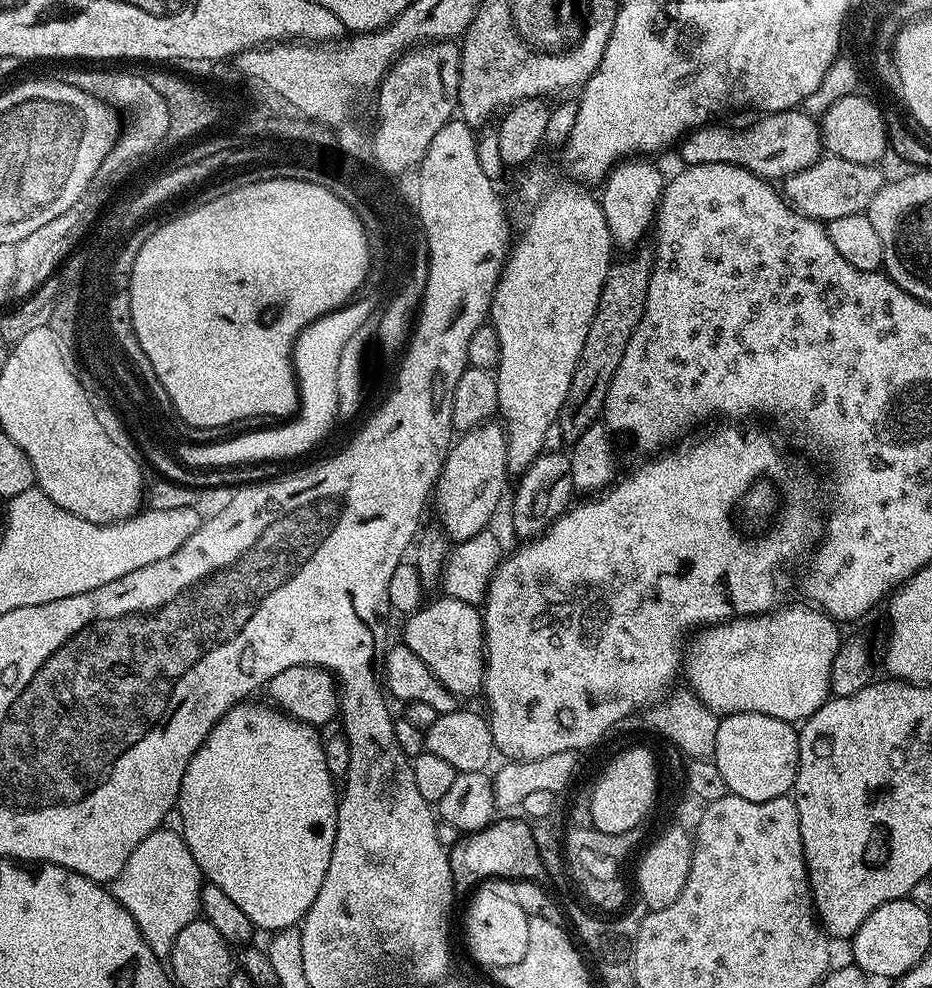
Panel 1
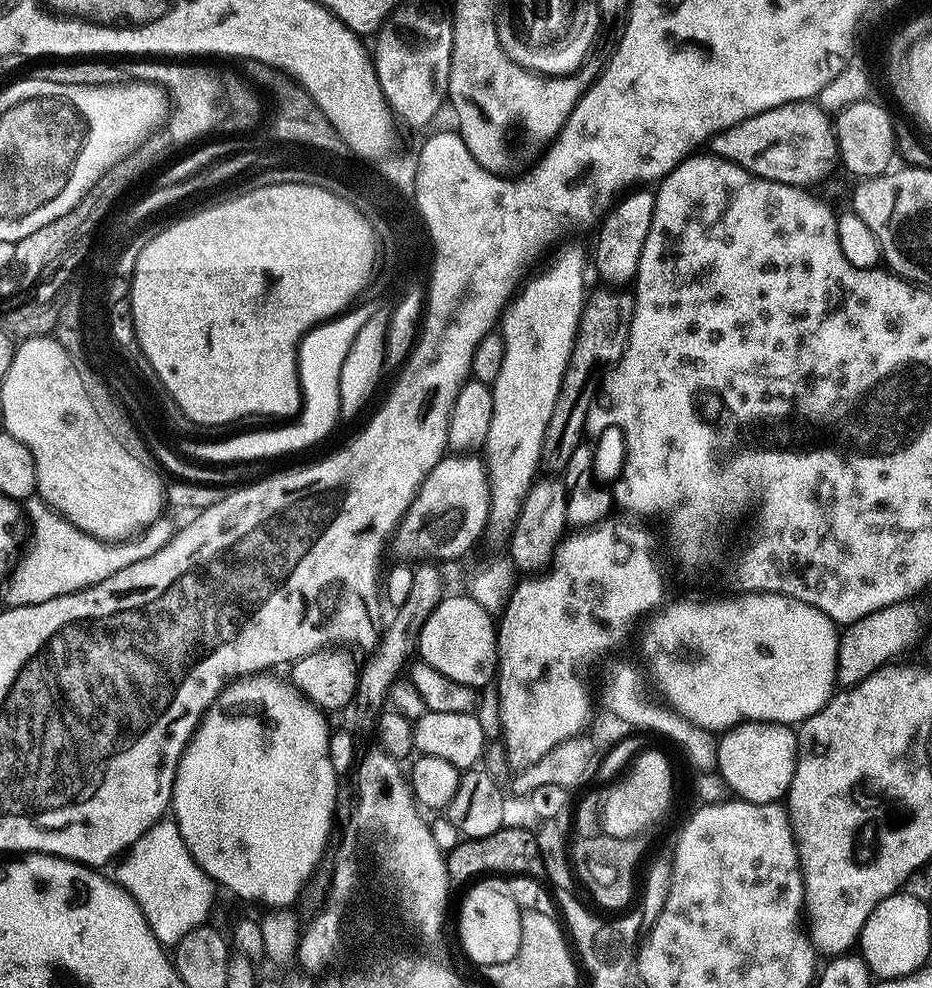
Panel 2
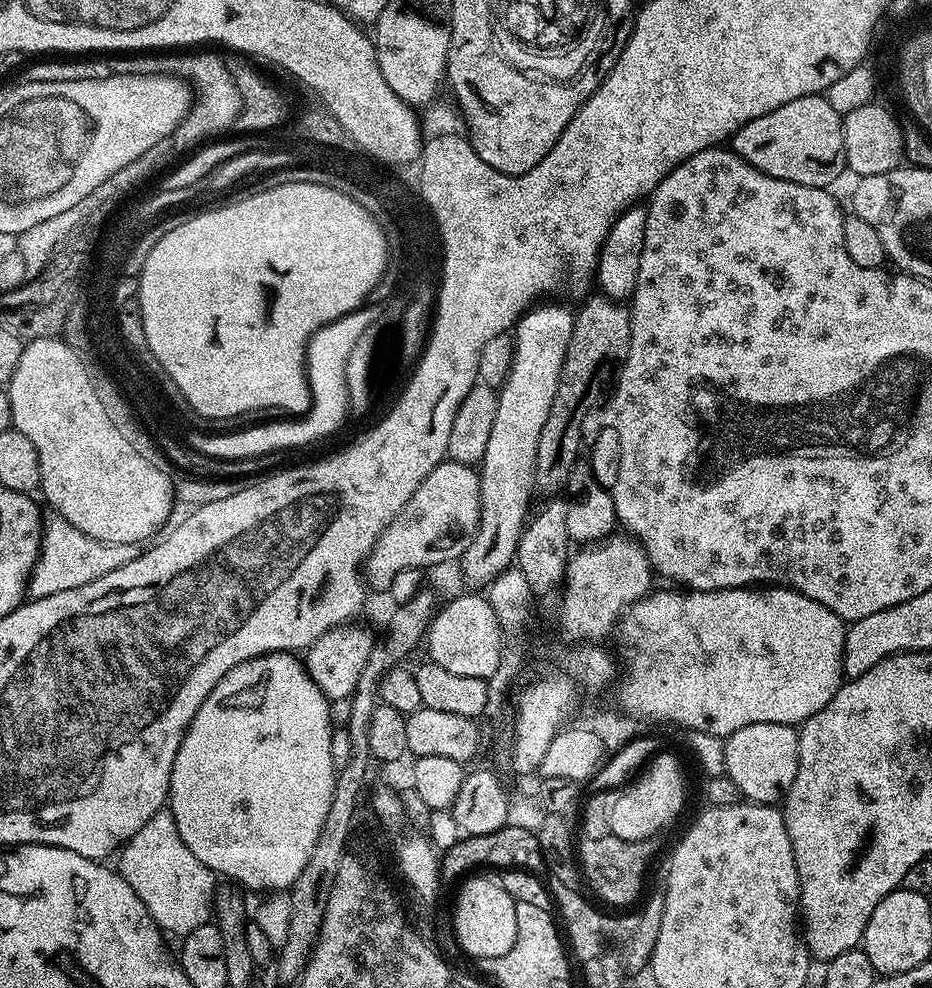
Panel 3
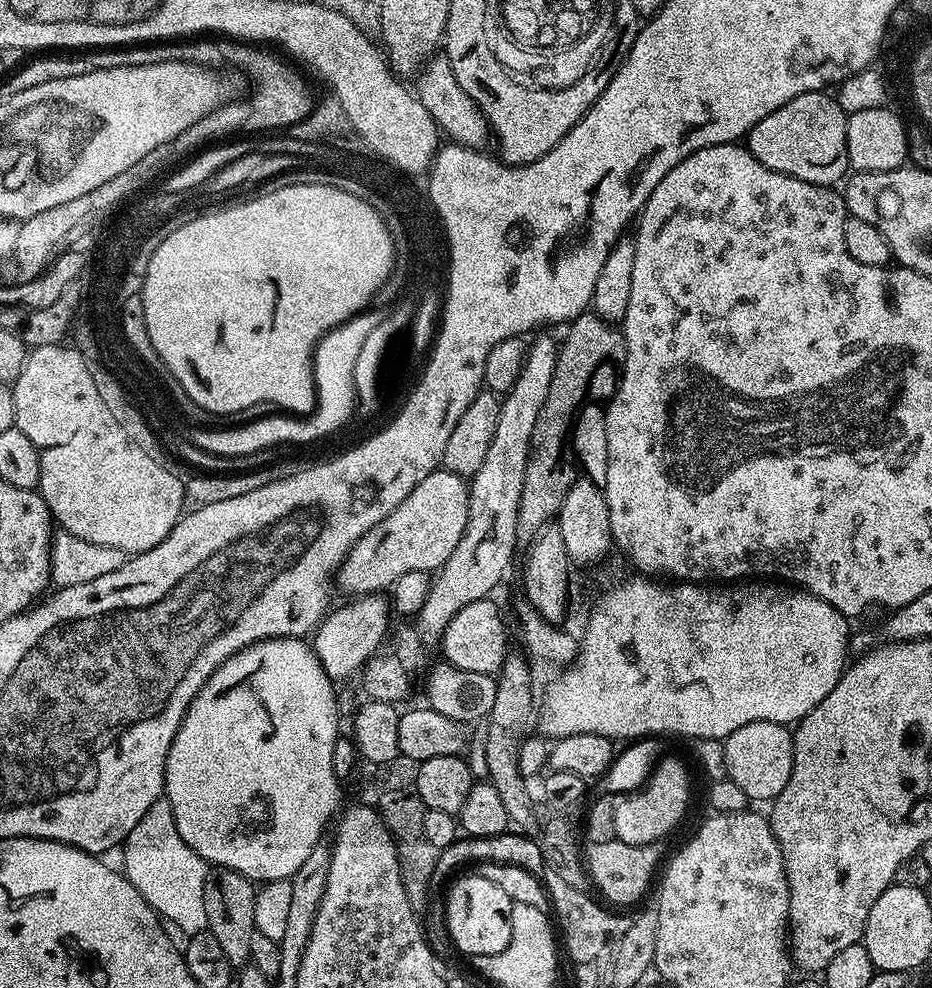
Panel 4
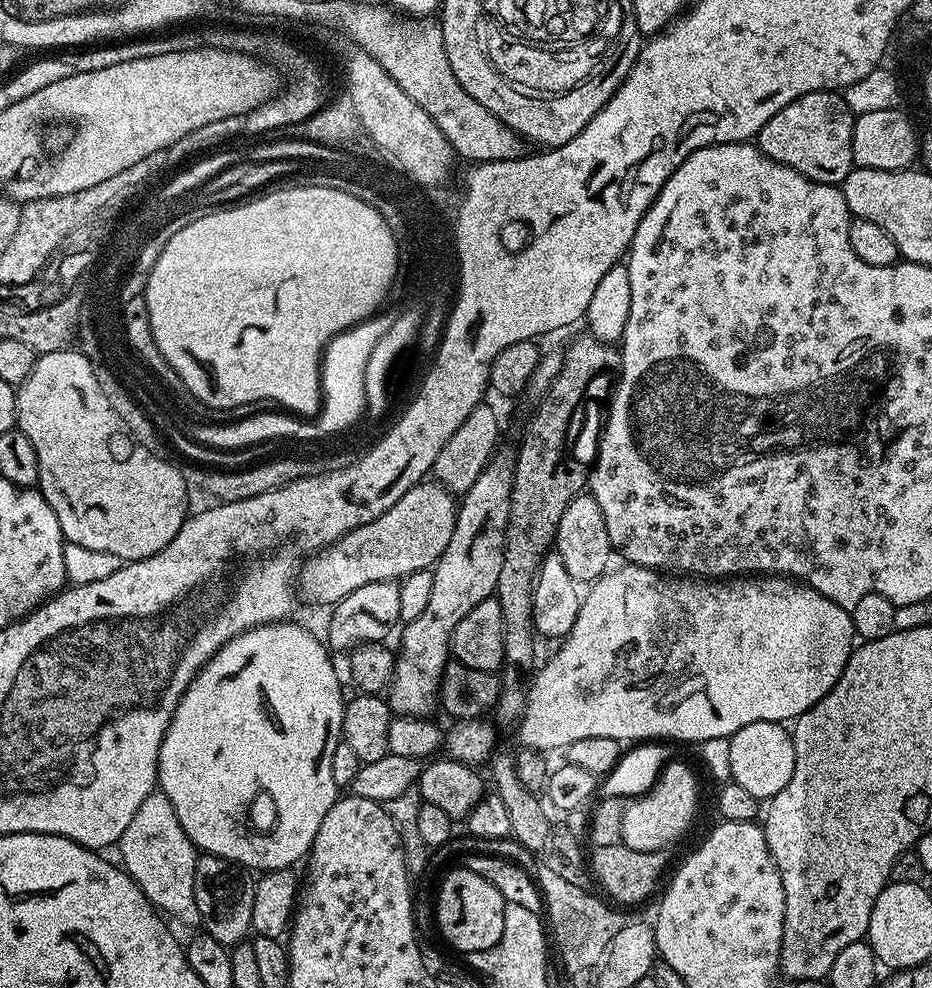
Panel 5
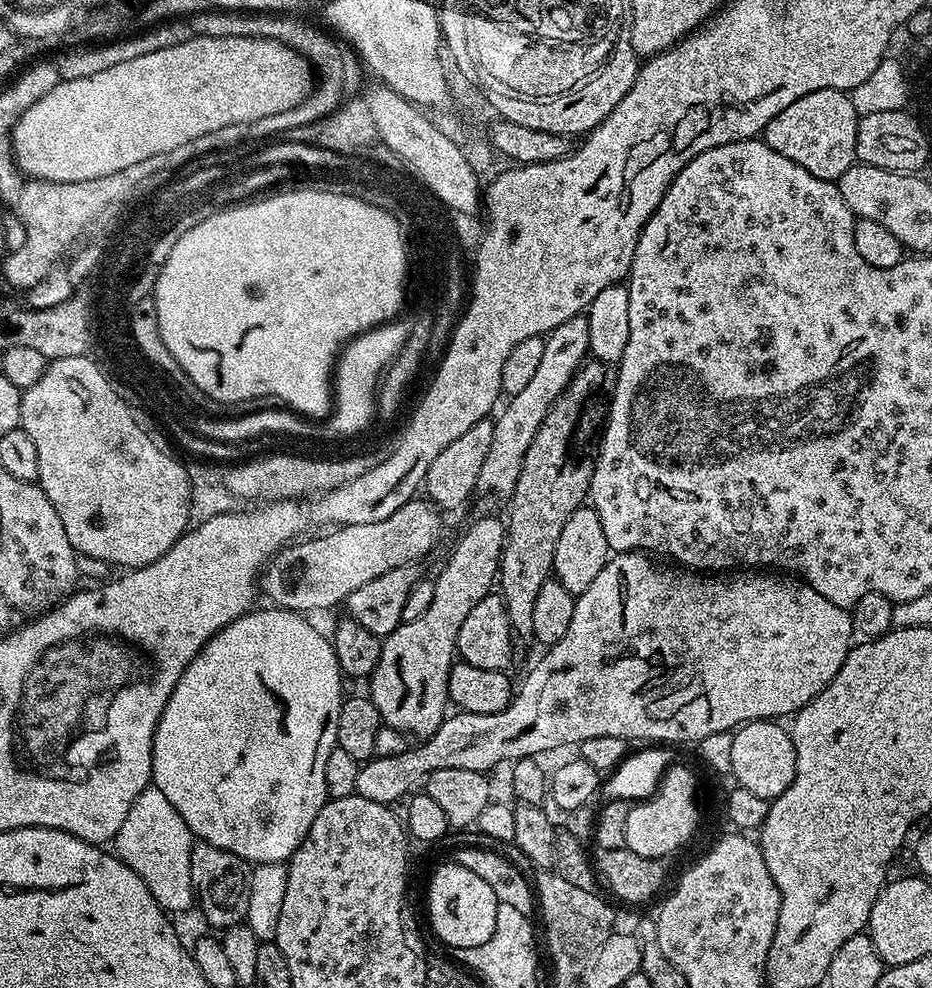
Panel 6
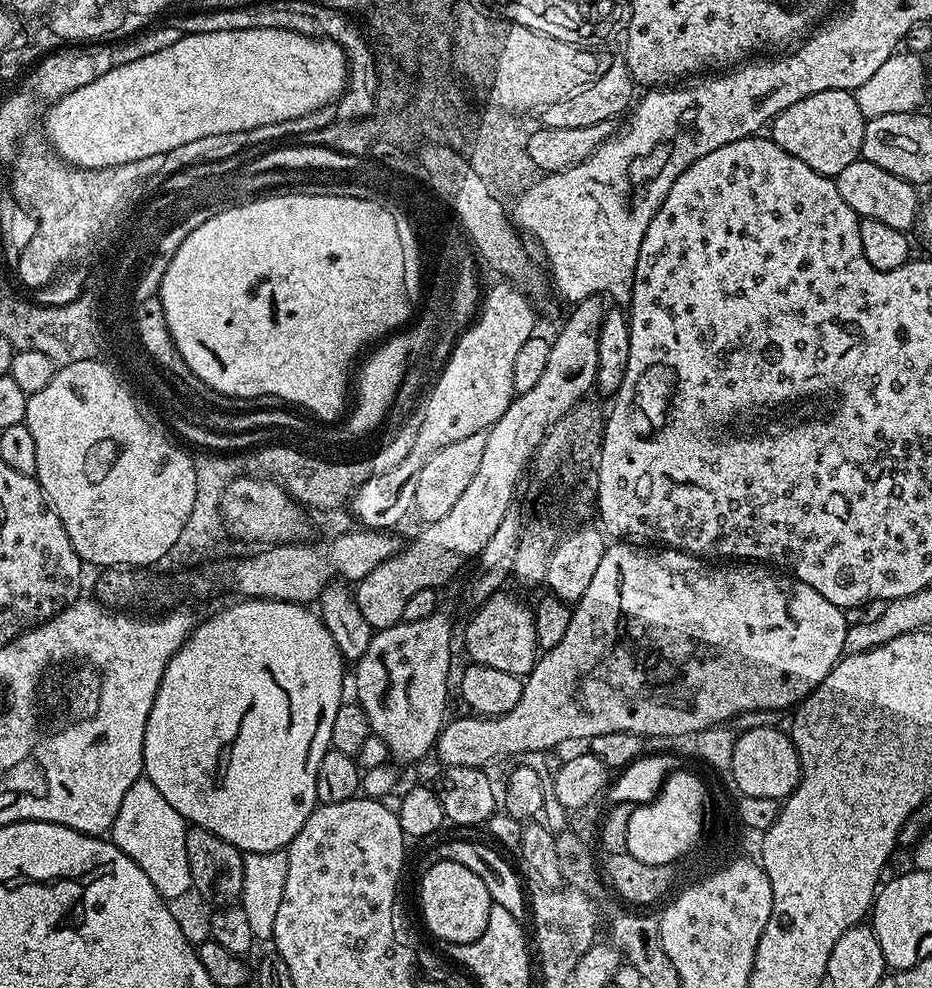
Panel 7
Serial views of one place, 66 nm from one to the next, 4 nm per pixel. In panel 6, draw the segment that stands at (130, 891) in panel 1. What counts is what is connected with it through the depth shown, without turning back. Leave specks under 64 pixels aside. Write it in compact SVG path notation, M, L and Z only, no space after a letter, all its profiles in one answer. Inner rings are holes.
M149 786L138 794L138 798L134 798L134 806L130 806L126 822L122 822L122 830L118 830L116 835L114 852L122 863L138 874L138 878L142 878L142 882L146 882L150 894L154 894L161 908L169 914L175 914L186 911L194 904L190 876L193 843L192 831L186 822L182 822L182 814L170 806L162 790Z

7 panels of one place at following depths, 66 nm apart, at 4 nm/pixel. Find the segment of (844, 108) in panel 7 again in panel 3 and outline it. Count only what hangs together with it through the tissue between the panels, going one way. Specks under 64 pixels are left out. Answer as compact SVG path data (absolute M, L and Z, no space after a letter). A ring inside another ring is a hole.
M824 94L794 98L794 102L786 102L786 106L778 106L778 110L762 114L762 118L754 118L754 122L746 122L746 126L739 128L730 137L730 148L747 164L762 170L762 174L770 174L770 178L798 182L802 186L828 188L846 172L844 117L838 110L834 110L834 106L830 106L827 95Z

